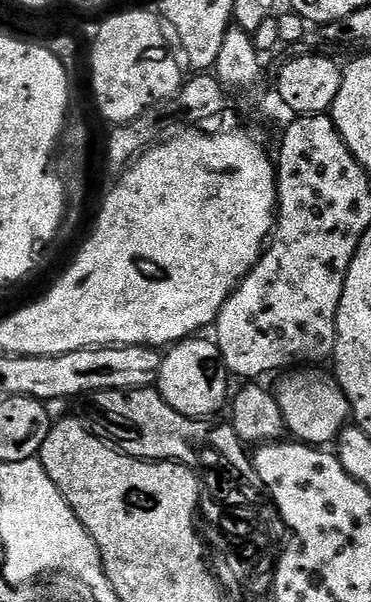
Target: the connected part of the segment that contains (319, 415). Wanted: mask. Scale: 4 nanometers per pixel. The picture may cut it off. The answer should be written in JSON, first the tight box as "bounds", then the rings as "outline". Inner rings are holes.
{"bounds":[276,367,351,447],"outline":[[[298,367],[279,376],[276,396],[284,413],[289,436],[315,447],[326,447],[337,442],[339,433],[351,420],[350,404],[333,372],[322,367]]]}

